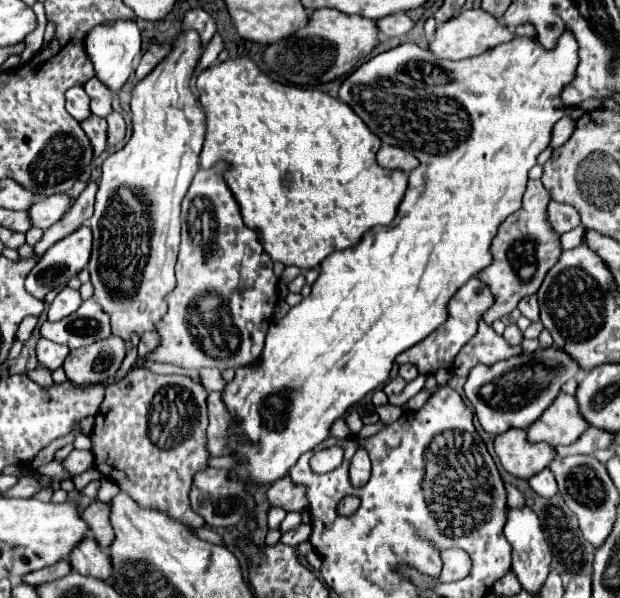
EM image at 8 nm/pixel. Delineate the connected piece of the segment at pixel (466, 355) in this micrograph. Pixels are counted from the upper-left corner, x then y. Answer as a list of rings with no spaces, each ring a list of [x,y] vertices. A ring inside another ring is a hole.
[[[479,321],[477,335],[471,339],[471,343],[463,347],[463,351],[459,351],[459,355],[455,357],[453,371],[457,377],[467,377],[469,369],[479,363],[493,365],[493,363],[507,361],[521,353],[523,353],[521,345],[515,345],[515,347],[509,345],[501,335],[497,335],[491,327]]]

